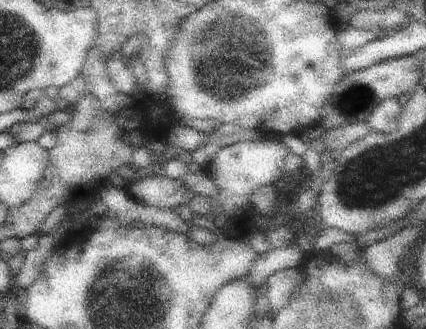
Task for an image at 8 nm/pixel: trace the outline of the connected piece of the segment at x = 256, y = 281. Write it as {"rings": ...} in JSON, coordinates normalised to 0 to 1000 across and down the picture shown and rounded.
{"rings":[[[692,742],[683,754],[664,754],[664,760],[650,760],[650,754],[636,754],[631,766],[622,772],[608,772],[589,809],[589,827],[585,827],[585,863],[594,881],[608,881],[617,888],[622,881],[622,857],[627,845],[650,827],[650,821],[664,821],[664,815],[692,815],[692,821],[707,821],[711,809],[711,760],[702,760]]]}

